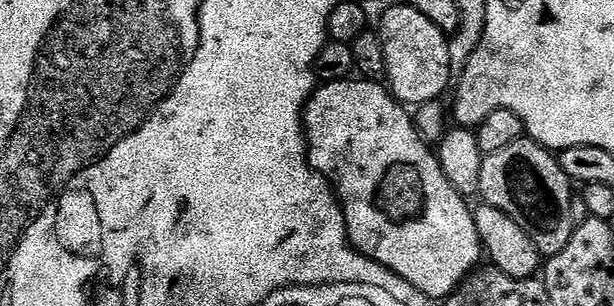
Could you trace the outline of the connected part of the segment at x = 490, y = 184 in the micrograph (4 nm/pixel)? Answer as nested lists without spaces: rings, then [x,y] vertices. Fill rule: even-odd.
[[[521,139],[485,156],[482,163],[482,179],[479,196],[483,204],[506,211],[526,235],[538,247],[541,258],[558,255],[570,243],[573,223],[570,219],[570,201],[574,194],[574,182],[566,175],[553,150],[531,139]]]

